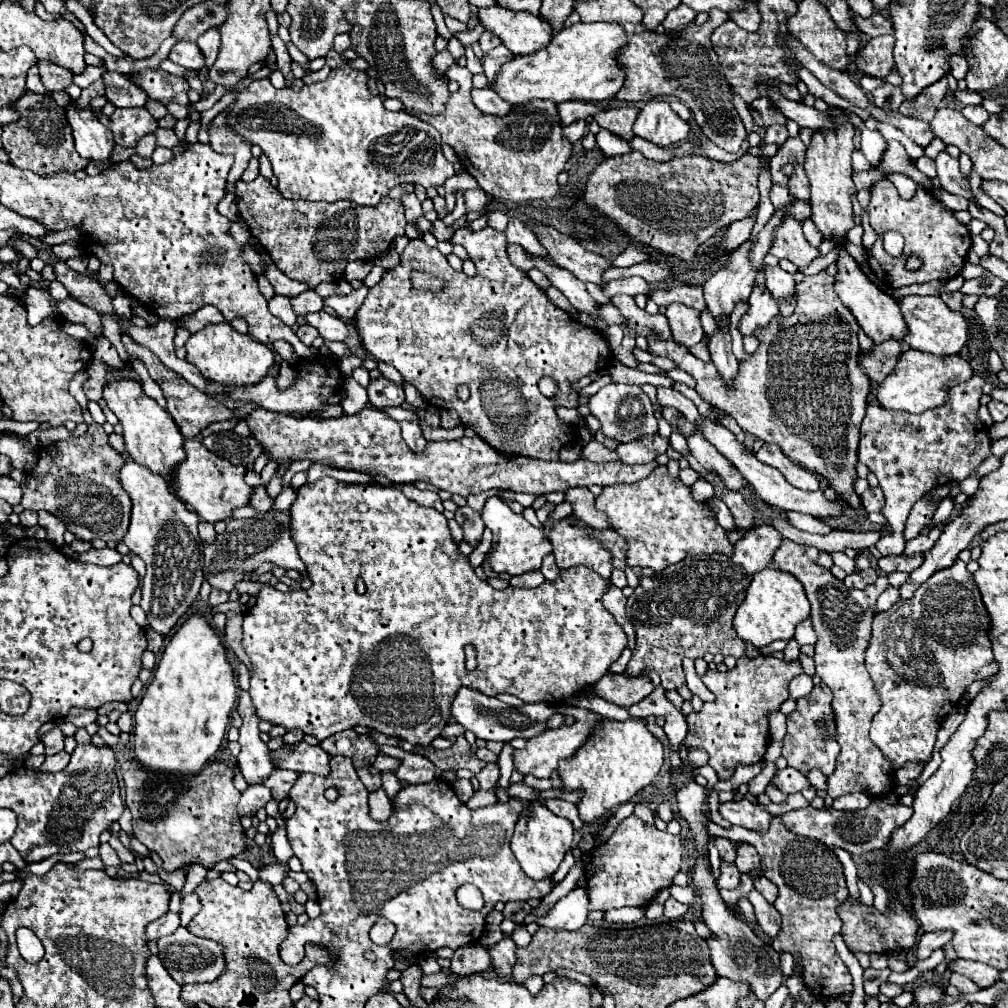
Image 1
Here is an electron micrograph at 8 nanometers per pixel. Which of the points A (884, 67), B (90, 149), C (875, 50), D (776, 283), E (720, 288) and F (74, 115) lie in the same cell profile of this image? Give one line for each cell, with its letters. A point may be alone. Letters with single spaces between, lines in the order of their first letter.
A C
B F
D
E

